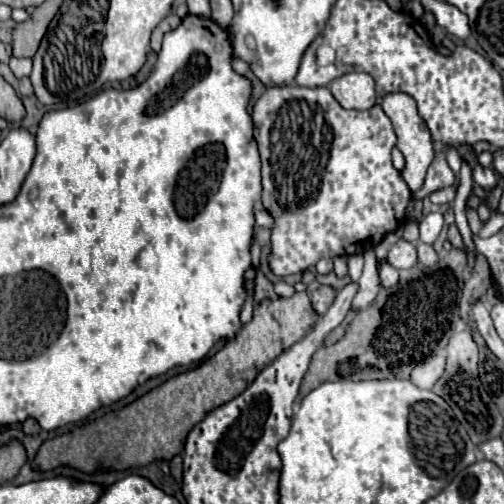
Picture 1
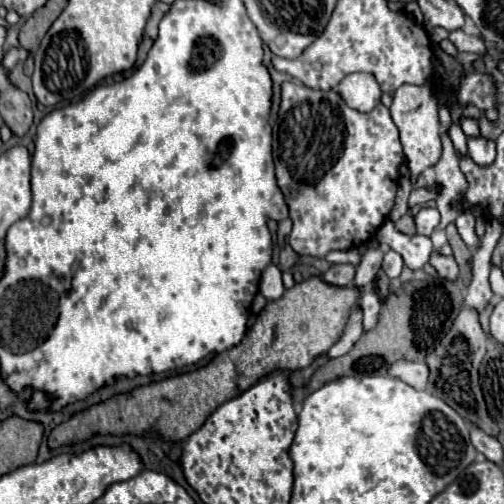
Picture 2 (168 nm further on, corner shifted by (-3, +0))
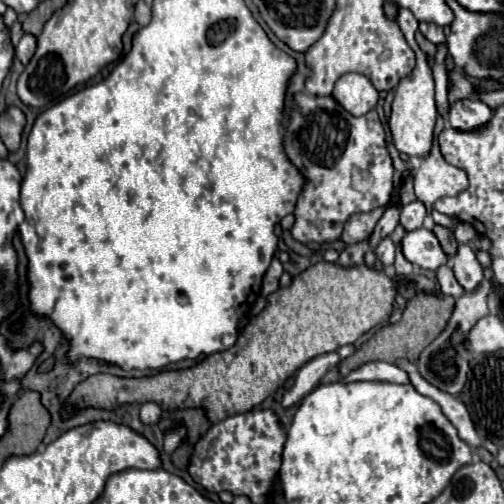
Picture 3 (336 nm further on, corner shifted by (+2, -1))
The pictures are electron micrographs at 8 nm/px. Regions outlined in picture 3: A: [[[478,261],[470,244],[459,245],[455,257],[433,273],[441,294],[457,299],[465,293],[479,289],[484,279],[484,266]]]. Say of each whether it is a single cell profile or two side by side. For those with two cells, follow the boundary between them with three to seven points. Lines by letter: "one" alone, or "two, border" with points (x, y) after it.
A: two, border (449, 263), (455, 280), (465, 292)

